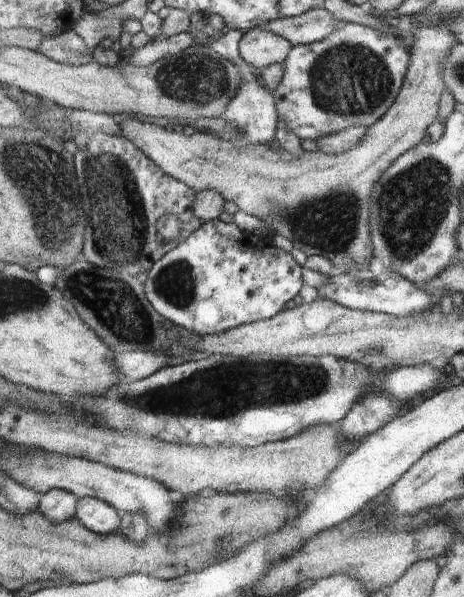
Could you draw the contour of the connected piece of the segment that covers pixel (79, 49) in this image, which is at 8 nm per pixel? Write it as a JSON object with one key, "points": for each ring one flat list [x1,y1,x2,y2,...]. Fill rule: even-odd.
{"points":[[73,29,57,36,44,37,37,51,54,61,68,65,77,66,94,61,93,50]]}

